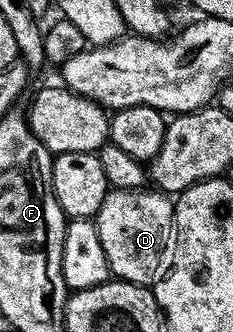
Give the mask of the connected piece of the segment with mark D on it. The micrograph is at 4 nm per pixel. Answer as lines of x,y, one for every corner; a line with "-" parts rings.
148,187
112,189
94,220
98,239
102,239
102,251
106,251
108,272
113,278
152,287
172,270
176,238
174,201
169,194

